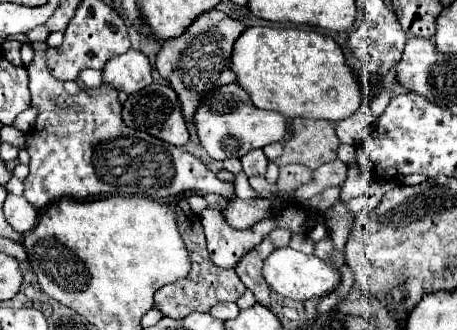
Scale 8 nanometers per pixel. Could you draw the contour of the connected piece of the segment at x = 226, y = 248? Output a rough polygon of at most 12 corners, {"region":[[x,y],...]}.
{"region":[[201,212],[209,256],[233,268],[275,228],[267,218],[253,228],[229,228],[221,212]]}

